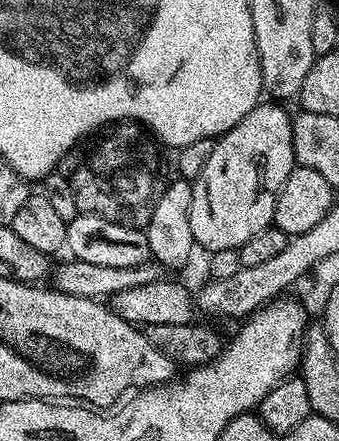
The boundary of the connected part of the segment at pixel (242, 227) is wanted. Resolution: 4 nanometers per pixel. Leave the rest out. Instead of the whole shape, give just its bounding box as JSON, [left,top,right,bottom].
[189,104,297,251]

